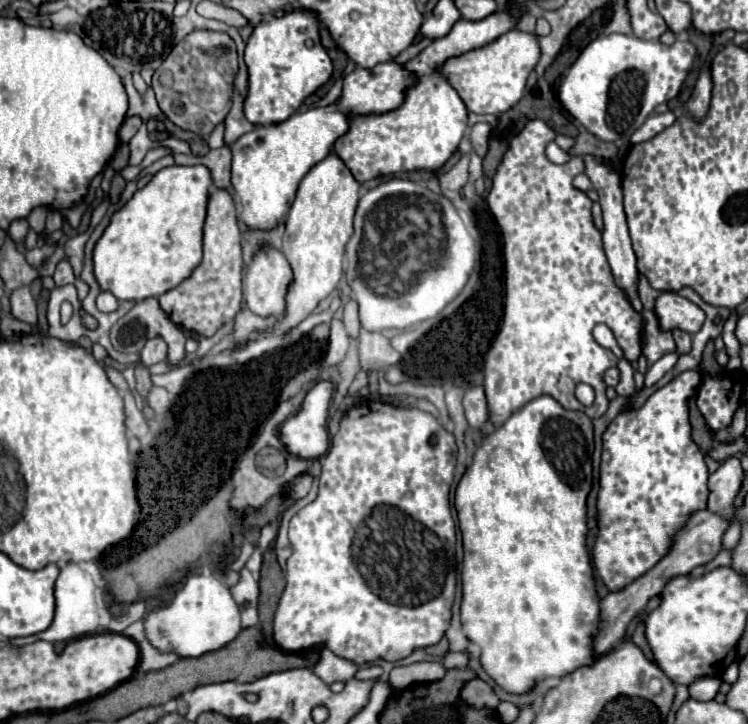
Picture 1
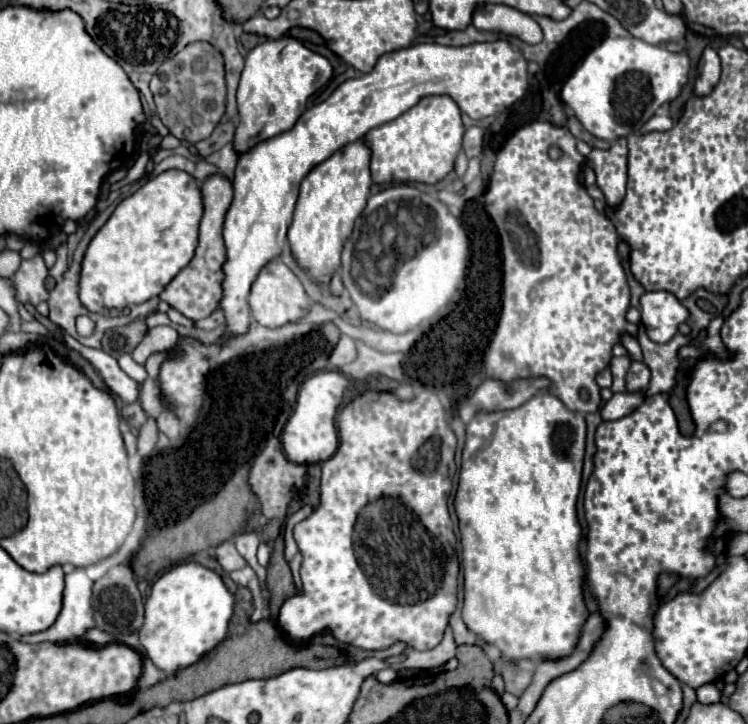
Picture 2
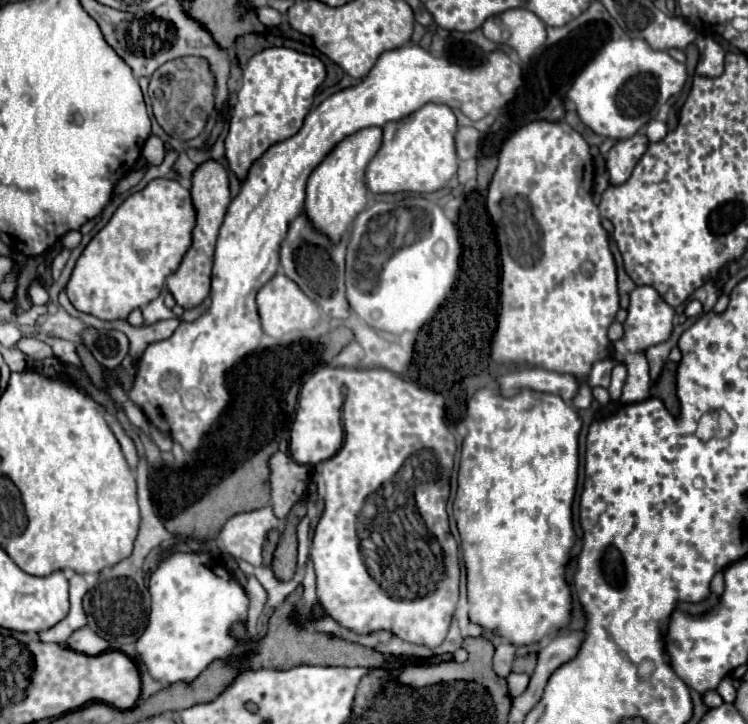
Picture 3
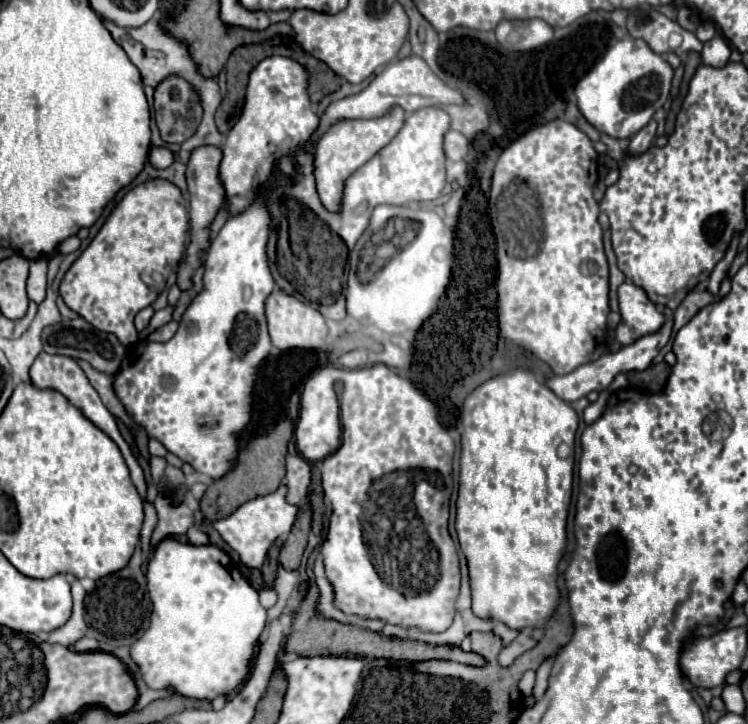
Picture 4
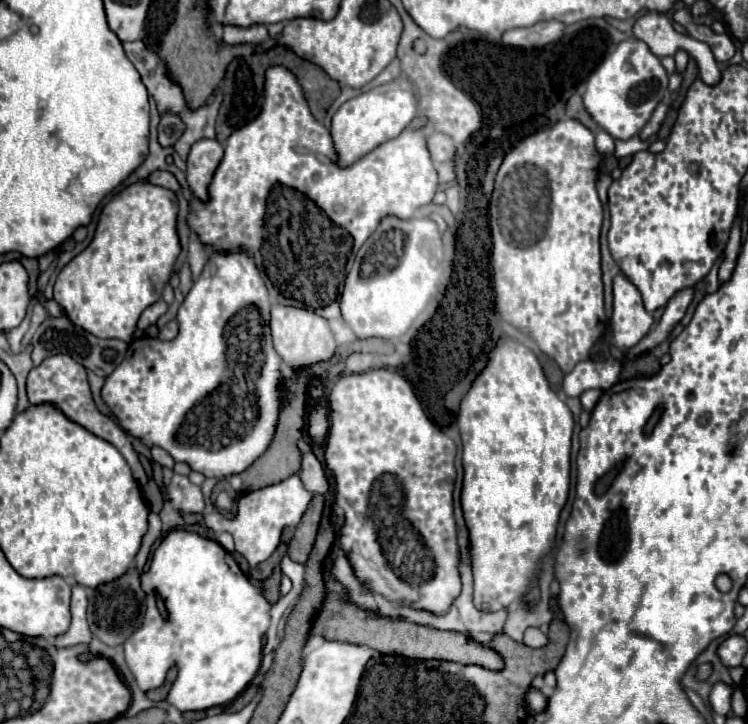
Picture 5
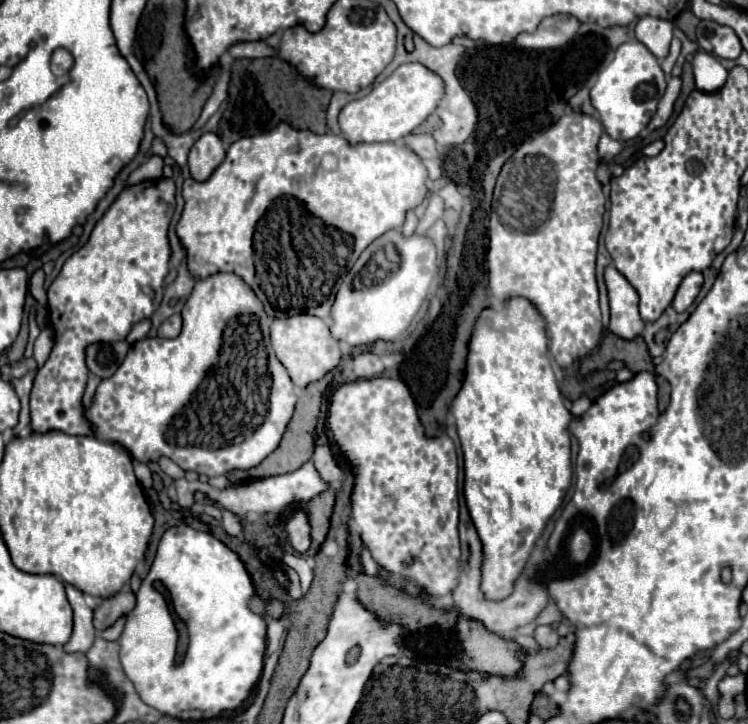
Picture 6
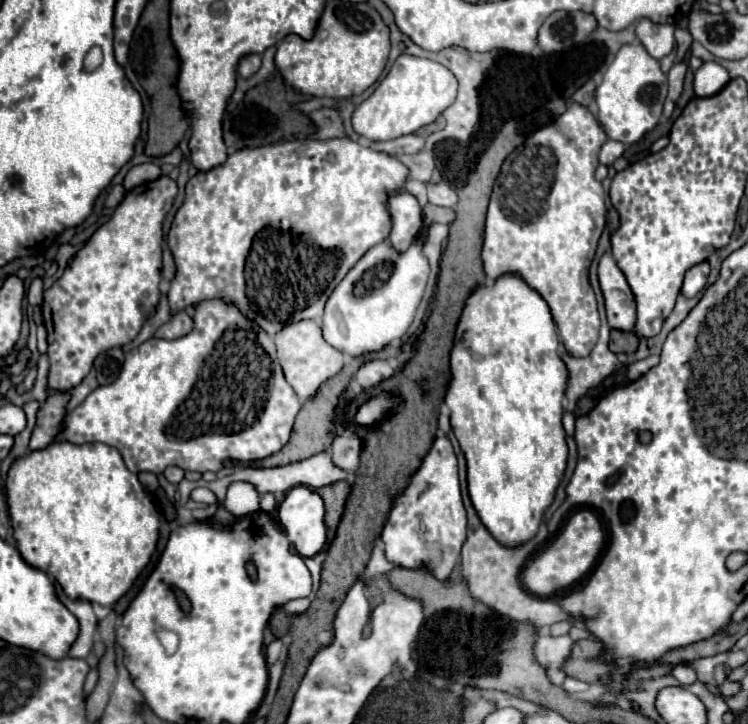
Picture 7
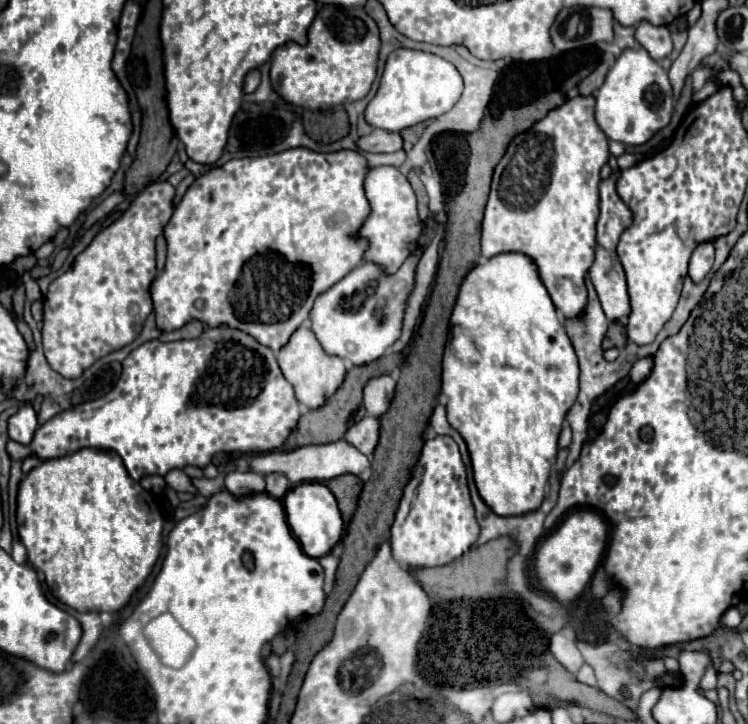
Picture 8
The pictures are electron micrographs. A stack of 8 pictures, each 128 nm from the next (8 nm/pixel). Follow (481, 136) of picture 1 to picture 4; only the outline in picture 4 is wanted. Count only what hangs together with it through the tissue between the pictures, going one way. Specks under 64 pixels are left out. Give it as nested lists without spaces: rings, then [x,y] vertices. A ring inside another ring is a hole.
[[[448,130],[446,136],[444,136],[444,154],[452,162],[458,162],[458,160],[466,158],[466,154],[468,154],[468,140],[460,132]]]

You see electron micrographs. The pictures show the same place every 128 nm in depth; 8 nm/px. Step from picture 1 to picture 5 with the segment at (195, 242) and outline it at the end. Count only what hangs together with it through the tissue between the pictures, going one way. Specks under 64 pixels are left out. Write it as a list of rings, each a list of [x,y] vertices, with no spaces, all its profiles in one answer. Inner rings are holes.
[[[148,180],[130,184],[102,208],[90,246],[60,270],[54,284],[54,300],[64,308],[72,324],[88,330],[94,336],[120,336],[124,342],[132,340],[140,314],[160,300],[166,280],[170,278],[174,262],[180,254],[176,212],[178,202],[174,192],[154,186]]]

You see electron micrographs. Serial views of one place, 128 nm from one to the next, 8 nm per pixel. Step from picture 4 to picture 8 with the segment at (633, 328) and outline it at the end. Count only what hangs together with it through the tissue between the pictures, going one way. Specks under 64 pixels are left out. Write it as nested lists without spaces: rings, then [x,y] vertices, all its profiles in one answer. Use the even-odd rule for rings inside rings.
[[[620,172],[608,176],[606,180],[600,182],[600,216],[596,222],[596,258],[594,264],[590,266],[590,280],[596,288],[596,294],[600,298],[600,304],[604,308],[604,314],[610,322],[624,320],[630,314],[630,300],[626,292],[626,278],[624,278],[624,268],[618,260],[616,246],[622,236],[622,232],[632,224],[632,210],[622,202],[622,198],[616,192],[616,182],[620,178]]]

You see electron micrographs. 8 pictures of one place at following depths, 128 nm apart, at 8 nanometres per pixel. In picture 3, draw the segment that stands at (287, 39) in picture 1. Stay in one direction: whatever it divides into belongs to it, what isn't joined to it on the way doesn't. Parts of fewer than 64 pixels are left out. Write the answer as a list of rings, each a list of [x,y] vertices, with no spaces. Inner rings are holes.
[[[268,48],[250,58],[244,68],[238,104],[232,108],[226,136],[226,160],[240,182],[246,180],[252,162],[270,146],[292,138],[302,128],[304,118],[312,108],[314,92],[325,77],[326,68],[318,58],[288,48]]]

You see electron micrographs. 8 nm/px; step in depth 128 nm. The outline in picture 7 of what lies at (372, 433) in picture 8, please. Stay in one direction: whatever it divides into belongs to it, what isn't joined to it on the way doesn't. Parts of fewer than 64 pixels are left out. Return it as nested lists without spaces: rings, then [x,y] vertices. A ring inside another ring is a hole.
[[[344,432],[334,438],[330,446],[330,454],[336,462],[336,466],[354,472],[358,468],[360,460],[360,450],[362,450],[362,440],[356,432]]]

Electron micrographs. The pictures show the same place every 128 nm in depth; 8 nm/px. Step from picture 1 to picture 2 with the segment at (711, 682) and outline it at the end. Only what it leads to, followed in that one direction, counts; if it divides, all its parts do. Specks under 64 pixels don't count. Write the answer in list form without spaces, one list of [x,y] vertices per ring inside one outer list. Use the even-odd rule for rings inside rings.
[[[714,684],[700,686],[696,690],[696,694],[698,694],[700,704],[716,704],[716,702],[720,702],[720,692],[718,692],[718,688]]]

